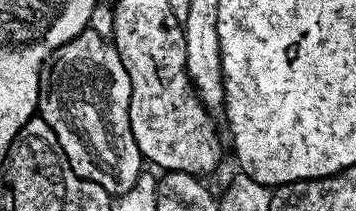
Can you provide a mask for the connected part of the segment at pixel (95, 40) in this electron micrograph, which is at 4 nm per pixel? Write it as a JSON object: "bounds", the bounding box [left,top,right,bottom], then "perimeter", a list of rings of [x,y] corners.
{"bounds":[37,28,144,195],"perimeter":[[[86,28],[76,39],[64,43],[50,54],[42,71],[38,92],[37,116],[43,117],[56,131],[56,139],[76,175],[85,181],[100,183],[104,191],[117,195],[128,191],[132,183],[144,172],[144,158],[136,147],[136,139],[130,126],[130,80],[124,63],[107,38],[101,37],[95,29]]]}

